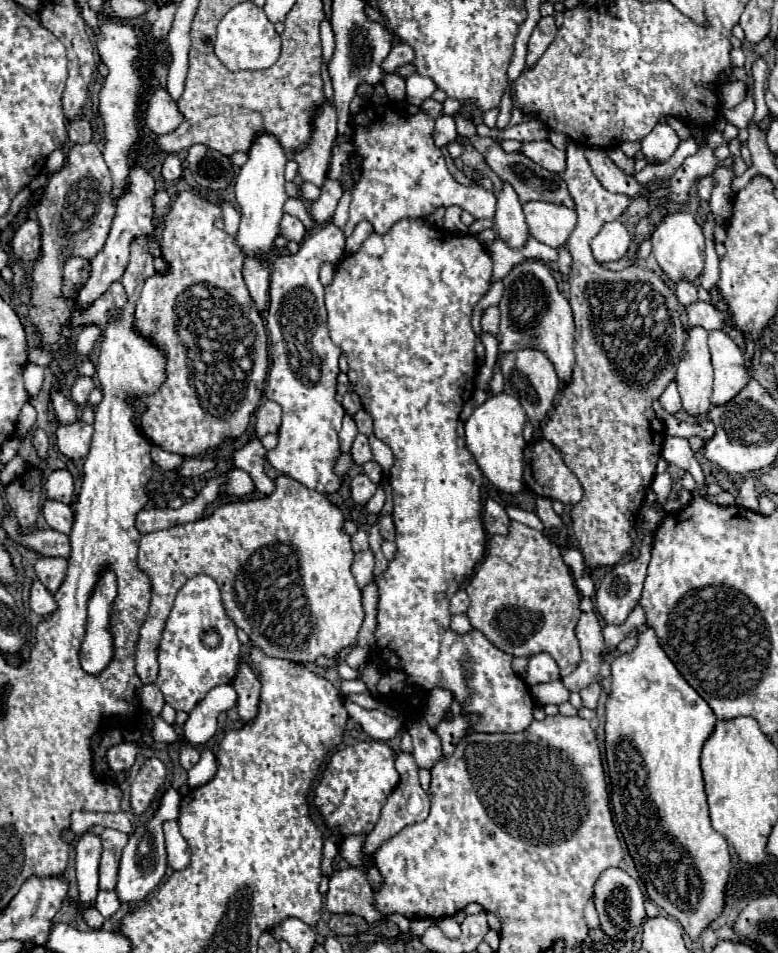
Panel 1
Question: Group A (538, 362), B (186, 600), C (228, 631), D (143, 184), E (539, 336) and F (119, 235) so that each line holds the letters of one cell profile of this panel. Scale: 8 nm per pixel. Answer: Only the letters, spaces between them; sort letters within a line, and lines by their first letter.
A
B C
D F
E

